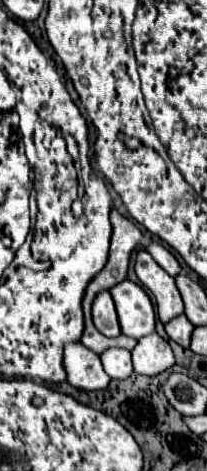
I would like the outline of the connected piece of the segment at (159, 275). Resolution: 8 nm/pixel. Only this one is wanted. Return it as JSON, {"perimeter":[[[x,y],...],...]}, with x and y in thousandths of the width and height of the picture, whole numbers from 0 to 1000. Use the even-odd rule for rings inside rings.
{"perimeter":[[[671,531],[652,552],[652,582],[671,599],[720,611],[720,620],[749,628],[758,645],[758,671],[778,684],[816,684],[826,675],[884,667],[884,637],[845,611],[845,594],[749,561],[720,535]]]}

